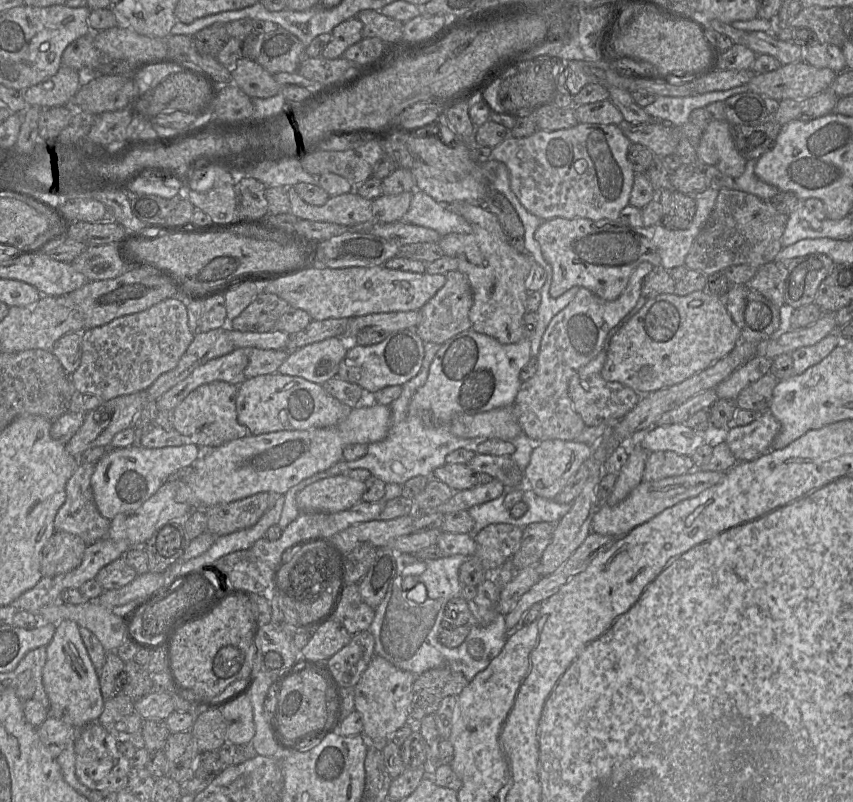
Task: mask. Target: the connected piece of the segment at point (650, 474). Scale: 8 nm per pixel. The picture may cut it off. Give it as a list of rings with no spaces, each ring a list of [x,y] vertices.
[[[673,451],[650,452],[646,461],[643,481],[656,481],[679,476],[695,468],[692,458]]]

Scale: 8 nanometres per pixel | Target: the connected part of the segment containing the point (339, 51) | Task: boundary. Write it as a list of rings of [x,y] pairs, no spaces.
[[[358,17],[350,18],[337,25],[332,30],[332,39],[322,51],[326,59],[336,59],[343,56],[350,46],[363,39],[363,24]]]

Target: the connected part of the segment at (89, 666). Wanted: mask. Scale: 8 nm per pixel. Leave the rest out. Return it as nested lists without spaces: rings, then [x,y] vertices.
[[[71,620],[55,625],[51,642],[46,646],[46,663],[42,671],[43,686],[49,700],[49,716],[75,728],[97,722],[103,711],[104,698],[96,672],[79,633],[79,626]]]

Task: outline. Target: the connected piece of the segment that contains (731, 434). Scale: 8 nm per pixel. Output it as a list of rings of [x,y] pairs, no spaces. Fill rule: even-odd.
[[[764,411],[752,423],[746,426],[730,426],[723,432],[716,433],[715,438],[721,438],[728,445],[737,462],[752,461],[771,450],[771,445],[780,430],[780,423],[770,411]]]

